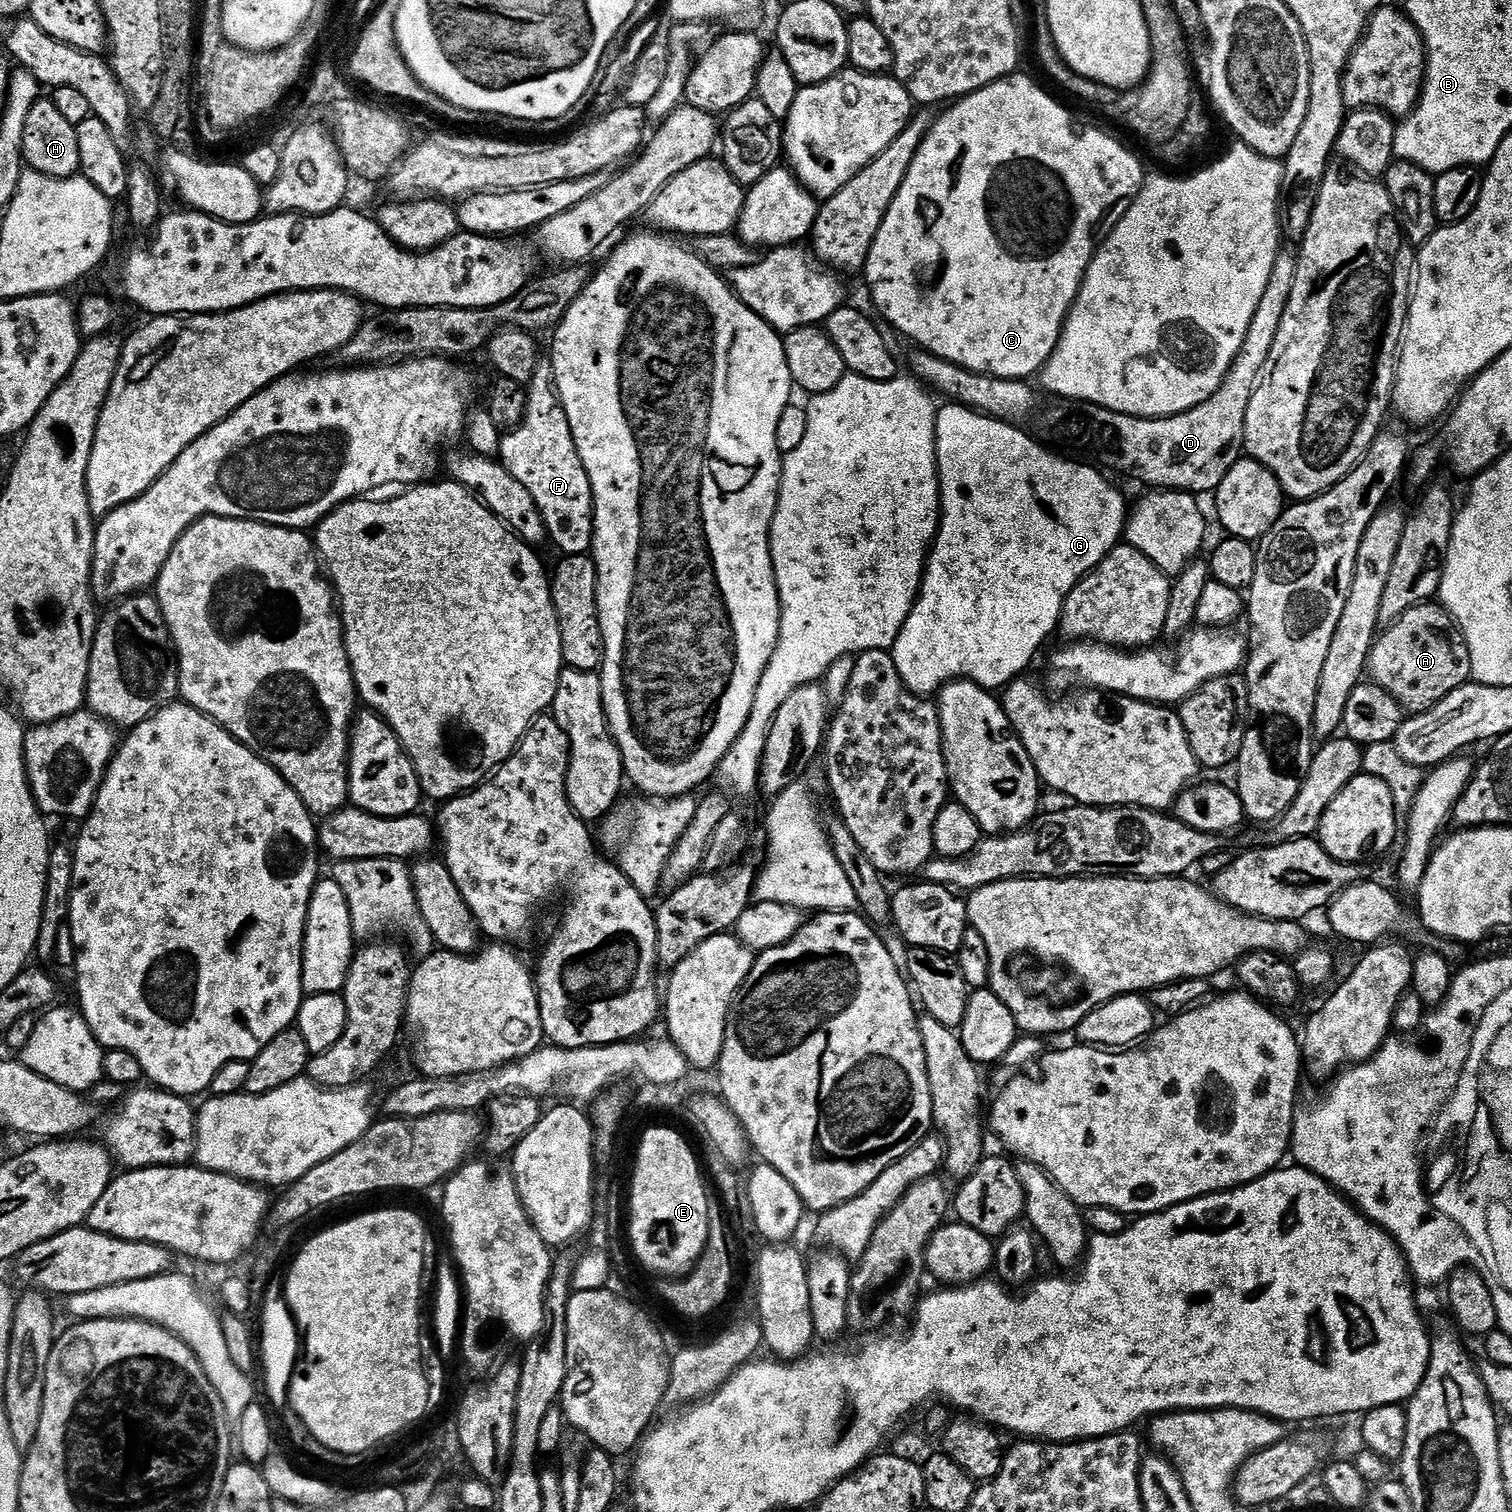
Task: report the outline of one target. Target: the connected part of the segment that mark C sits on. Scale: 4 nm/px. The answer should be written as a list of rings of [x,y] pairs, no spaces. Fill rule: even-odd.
[[[1013,74],[1003,76],[998,82],[986,86],[969,96],[949,103],[944,113],[932,121],[932,128],[926,134],[898,194],[890,202],[886,218],[872,243],[866,265],[868,288],[876,308],[901,332],[909,336],[925,352],[933,352],[938,358],[954,362],[971,372],[984,372],[1007,380],[1028,380],[1035,377],[1044,363],[1052,357],[1060,341],[1060,332],[1068,311],[1076,301],[1078,290],[1084,281],[1092,255],[1098,247],[1096,231],[1100,223],[1109,216],[1115,222],[1126,214],[1132,199],[1140,192],[1146,179],[1144,164],[1124,144],[1107,136],[1100,128],[1083,128],[1072,121],[1072,116],[1051,96],[1043,92],[1028,76]]]

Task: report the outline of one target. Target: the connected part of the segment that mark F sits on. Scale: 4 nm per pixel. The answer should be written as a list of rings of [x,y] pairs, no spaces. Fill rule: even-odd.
[[[540,362],[533,378],[526,385],[524,417],[515,428],[505,431],[500,438],[499,463],[526,490],[530,490],[530,498],[538,506],[548,531],[548,540],[556,543],[556,548],[564,556],[583,556],[592,550],[592,487],[590,478],[582,466],[582,458],[578,458],[578,450],[574,446],[574,434],[570,430],[570,422],[556,394],[556,381],[551,363]]]

